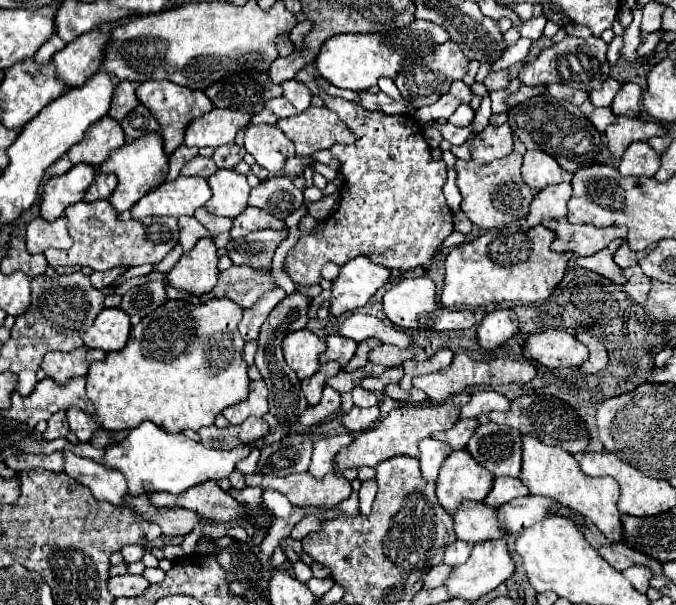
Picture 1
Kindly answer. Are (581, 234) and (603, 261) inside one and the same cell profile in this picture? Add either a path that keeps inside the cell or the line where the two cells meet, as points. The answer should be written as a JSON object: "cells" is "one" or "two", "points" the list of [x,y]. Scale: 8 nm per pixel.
{"cells":"two","points":[[575,258],[594,255],[595,253],[598,253],[599,251],[606,249],[615,239],[620,239]]}

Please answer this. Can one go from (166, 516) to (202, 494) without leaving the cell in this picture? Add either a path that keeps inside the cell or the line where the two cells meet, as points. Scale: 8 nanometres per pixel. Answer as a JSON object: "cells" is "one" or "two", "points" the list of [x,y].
{"cells":"two","points":[[149,495],[150,500],[157,507],[179,506],[183,509],[202,514],[204,518],[212,520],[213,523]]}

